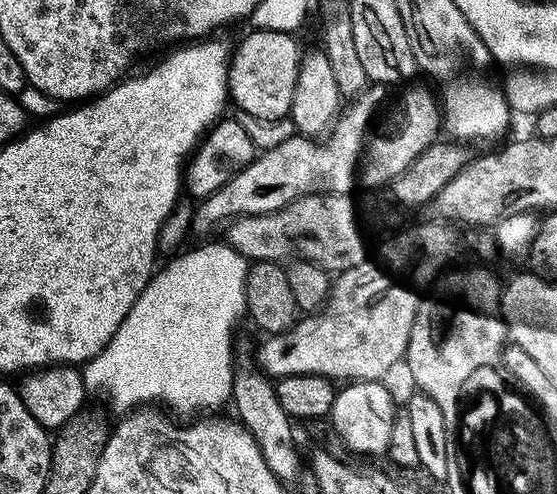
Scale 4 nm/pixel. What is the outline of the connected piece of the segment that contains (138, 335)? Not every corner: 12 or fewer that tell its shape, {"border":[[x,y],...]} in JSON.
{"border":[[175,257],[84,365],[128,414],[228,405],[247,260]]}

